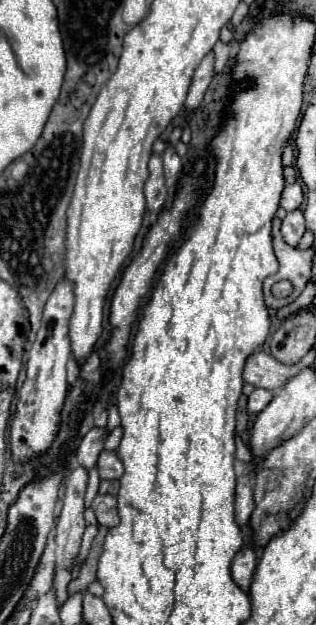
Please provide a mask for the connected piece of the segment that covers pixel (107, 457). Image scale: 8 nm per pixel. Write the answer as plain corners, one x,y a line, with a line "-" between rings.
101,451
97,467
101,479
119,479
123,475
123,463
119,461
115,451

